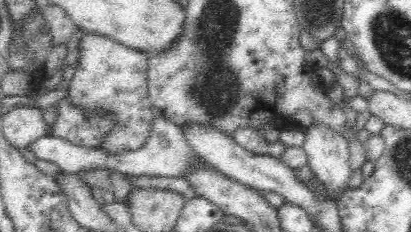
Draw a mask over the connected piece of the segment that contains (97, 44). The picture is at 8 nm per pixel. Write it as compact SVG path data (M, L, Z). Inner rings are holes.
M83 30L79 39L65 99L69 104L79 106L85 114L107 114L111 118L111 129L100 145L108 154L139 151L151 137L155 110L148 92L148 55L90 31Z

